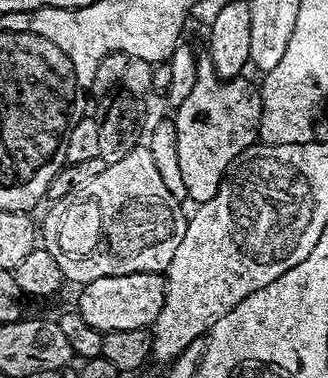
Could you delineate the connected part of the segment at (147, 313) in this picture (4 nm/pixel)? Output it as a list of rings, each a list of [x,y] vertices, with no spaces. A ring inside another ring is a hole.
[[[131,271],[126,276],[99,277],[79,288],[80,316],[99,331],[151,328],[166,301],[166,279],[154,271]]]

